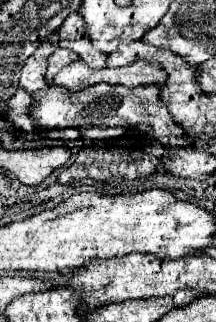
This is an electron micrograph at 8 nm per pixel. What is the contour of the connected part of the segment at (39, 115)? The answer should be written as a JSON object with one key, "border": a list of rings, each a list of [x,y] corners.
{"border":[[[96,84],[80,94],[68,94],[62,86],[46,86],[36,92],[32,102],[32,120],[38,130],[54,130],[54,128],[78,128],[82,132],[82,140],[90,146],[96,140],[120,138],[132,132],[132,136],[146,134],[148,138],[160,140],[164,146],[182,148],[196,146],[196,140],[188,138],[180,124],[170,116],[168,108],[158,96],[156,86],[112,86],[112,84]]]}

